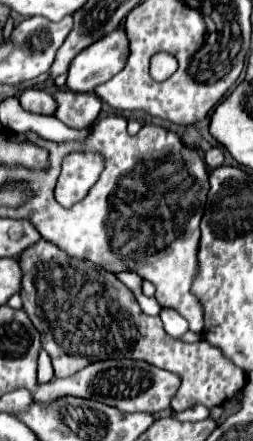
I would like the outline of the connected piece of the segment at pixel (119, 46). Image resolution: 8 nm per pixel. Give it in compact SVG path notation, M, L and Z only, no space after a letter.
M116 28L102 40L84 48L68 70L66 86L74 92L92 92L102 82L114 78L126 64L130 54L130 42L124 28Z

